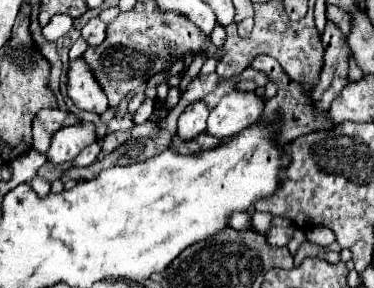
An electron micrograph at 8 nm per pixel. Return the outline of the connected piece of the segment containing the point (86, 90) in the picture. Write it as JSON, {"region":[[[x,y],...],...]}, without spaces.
{"region":[[[78,59],[70,61],[70,73],[68,73],[68,95],[74,101],[78,109],[84,111],[94,111],[94,113],[104,113],[108,109],[108,99],[90,73],[90,67]]]}

